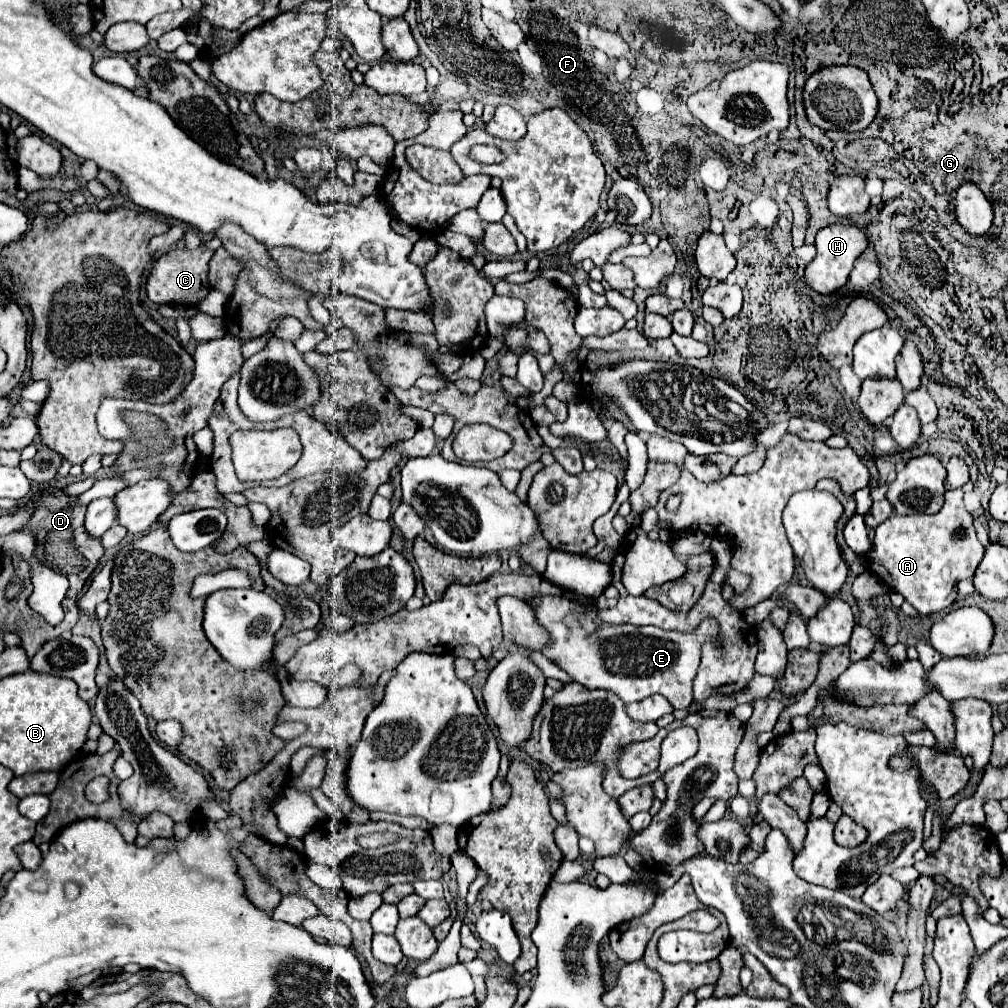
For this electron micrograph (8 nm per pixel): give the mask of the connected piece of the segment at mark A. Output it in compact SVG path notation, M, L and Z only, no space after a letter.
M951 489L945 493L943 509L935 515L899 515L893 513L875 529L873 547L867 553L869 571L873 571L885 585L893 591L899 591L907 603L911 603L921 615L931 615L947 609L957 595L957 583L961 579L973 579L977 565L983 559L983 545L979 543L973 517L967 513L963 505L963 489Z

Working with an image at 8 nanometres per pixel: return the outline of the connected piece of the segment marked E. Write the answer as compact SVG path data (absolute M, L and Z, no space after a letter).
M539 595L539 599L527 599L529 607L539 621L539 625L549 631L551 643L543 647L543 655L557 663L573 681L579 681L587 689L607 689L619 695L625 703L641 701L649 695L661 693L671 701L675 709L687 709L693 703L693 677L701 663L703 643L711 641L713 645L721 645L721 631L715 617L705 617L693 631L665 631L659 627L637 627L637 625L605 625L599 623L597 609L579 607L579 603L571 603L571 599L563 599L563 595Z

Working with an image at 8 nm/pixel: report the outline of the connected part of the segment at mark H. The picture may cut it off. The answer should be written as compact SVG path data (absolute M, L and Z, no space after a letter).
M827 225L827 227L823 227L815 237L817 255L805 269L807 285L819 293L833 293L835 289L843 287L847 283L847 277L853 269L855 259L865 251L867 243L869 241L867 241L865 231L855 225Z

